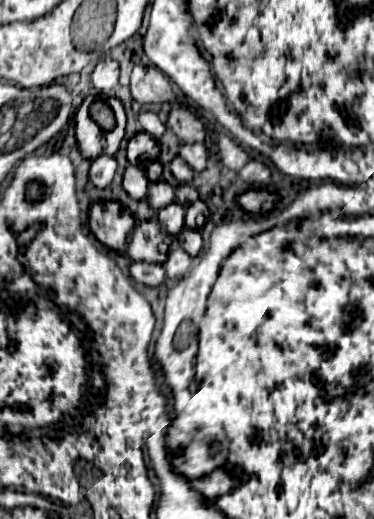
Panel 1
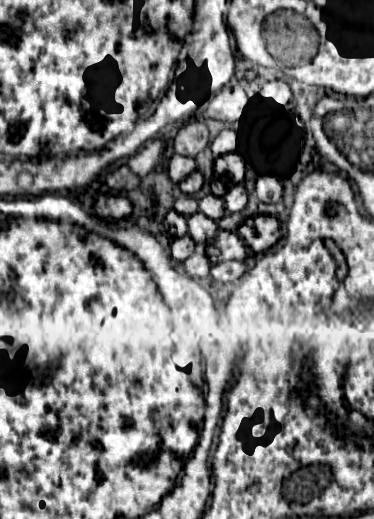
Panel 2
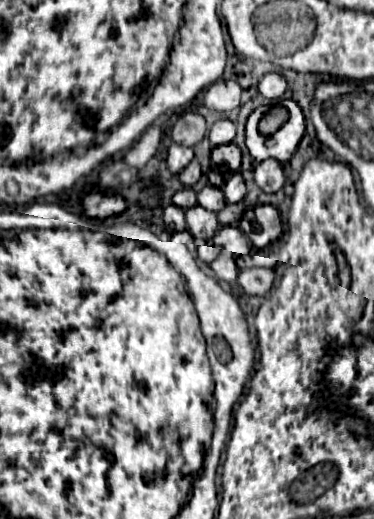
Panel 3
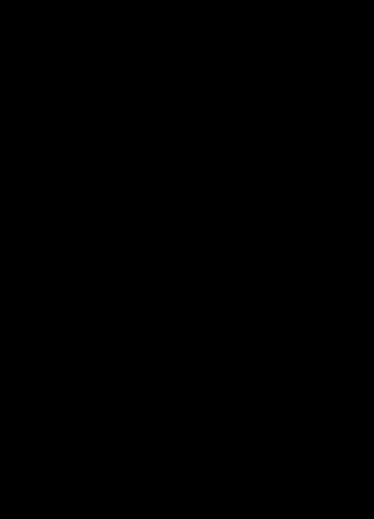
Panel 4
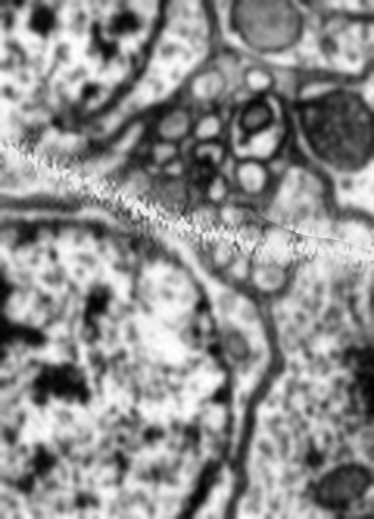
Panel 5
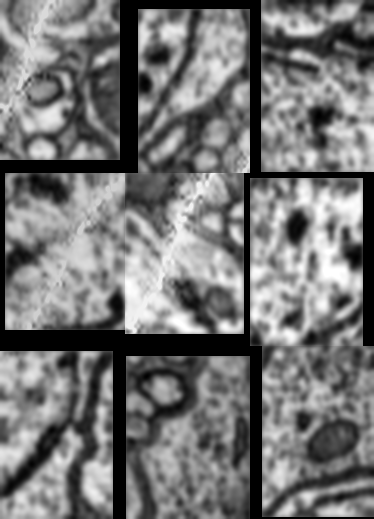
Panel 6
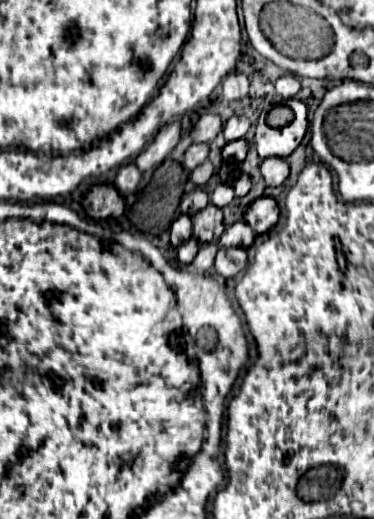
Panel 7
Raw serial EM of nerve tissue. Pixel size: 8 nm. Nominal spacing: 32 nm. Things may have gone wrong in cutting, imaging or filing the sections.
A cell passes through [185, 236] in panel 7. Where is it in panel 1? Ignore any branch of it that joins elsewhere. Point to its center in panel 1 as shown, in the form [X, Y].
[196, 215]

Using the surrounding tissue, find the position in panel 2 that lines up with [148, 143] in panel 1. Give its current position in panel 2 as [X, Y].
[224, 163]

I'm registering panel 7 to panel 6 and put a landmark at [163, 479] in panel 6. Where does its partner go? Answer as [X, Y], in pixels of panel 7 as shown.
[260, 311]

